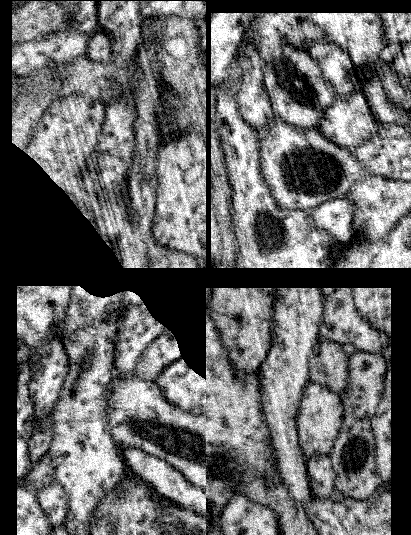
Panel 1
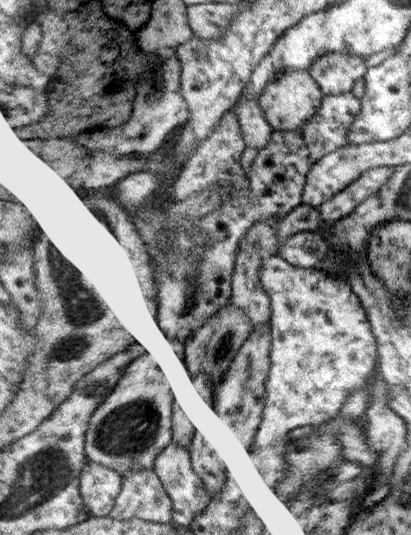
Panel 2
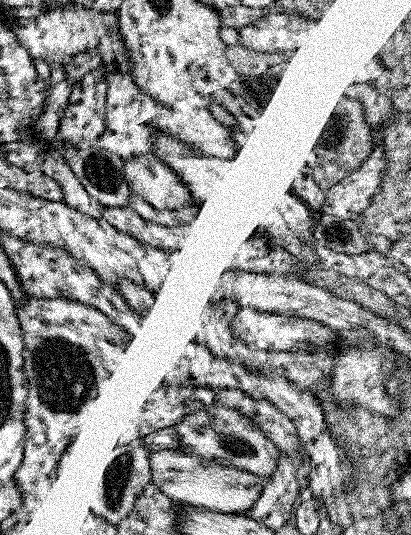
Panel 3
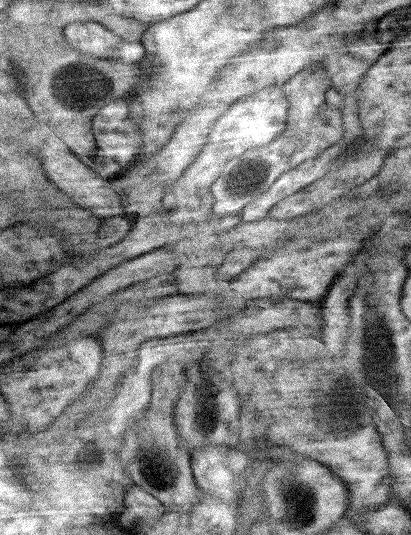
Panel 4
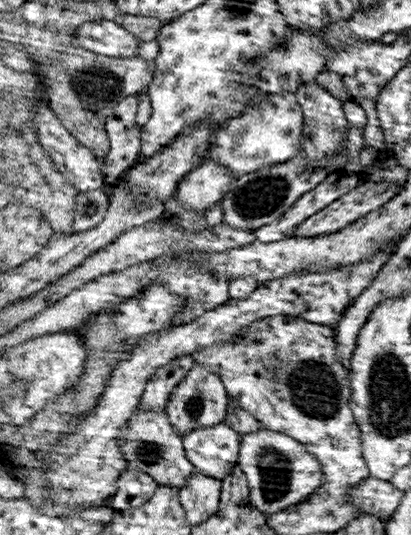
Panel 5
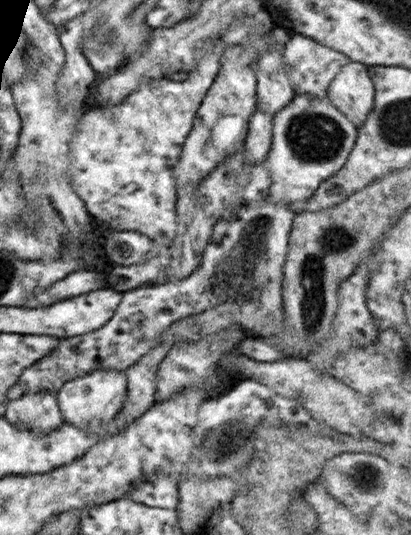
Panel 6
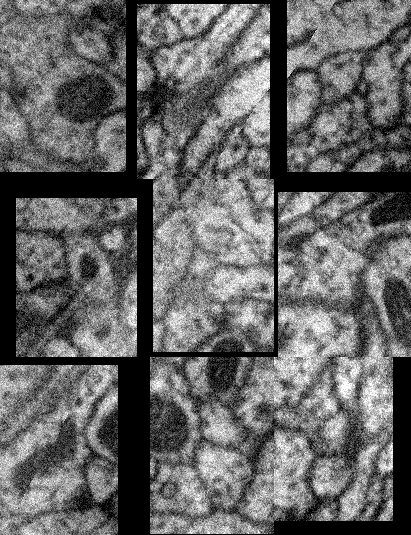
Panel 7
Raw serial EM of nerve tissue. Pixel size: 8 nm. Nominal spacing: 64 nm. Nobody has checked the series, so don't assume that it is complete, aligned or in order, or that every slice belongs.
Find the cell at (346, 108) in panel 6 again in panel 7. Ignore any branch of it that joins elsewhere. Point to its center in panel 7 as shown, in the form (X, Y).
(106, 481)

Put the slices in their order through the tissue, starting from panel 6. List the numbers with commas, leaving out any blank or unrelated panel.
6, 2, 7, 1, 4, 5, 3

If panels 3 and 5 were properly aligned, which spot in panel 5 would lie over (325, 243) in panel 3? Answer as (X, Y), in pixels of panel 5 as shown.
(99, 222)

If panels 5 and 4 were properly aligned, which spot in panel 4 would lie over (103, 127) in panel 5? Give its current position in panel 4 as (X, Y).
(88, 128)

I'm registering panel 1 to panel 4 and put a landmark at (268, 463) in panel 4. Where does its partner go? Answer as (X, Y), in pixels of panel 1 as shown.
(374, 78)

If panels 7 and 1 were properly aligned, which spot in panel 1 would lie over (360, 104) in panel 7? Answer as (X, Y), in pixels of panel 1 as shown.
(358, 357)

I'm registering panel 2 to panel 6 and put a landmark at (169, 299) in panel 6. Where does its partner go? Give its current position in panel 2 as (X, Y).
(259, 205)

